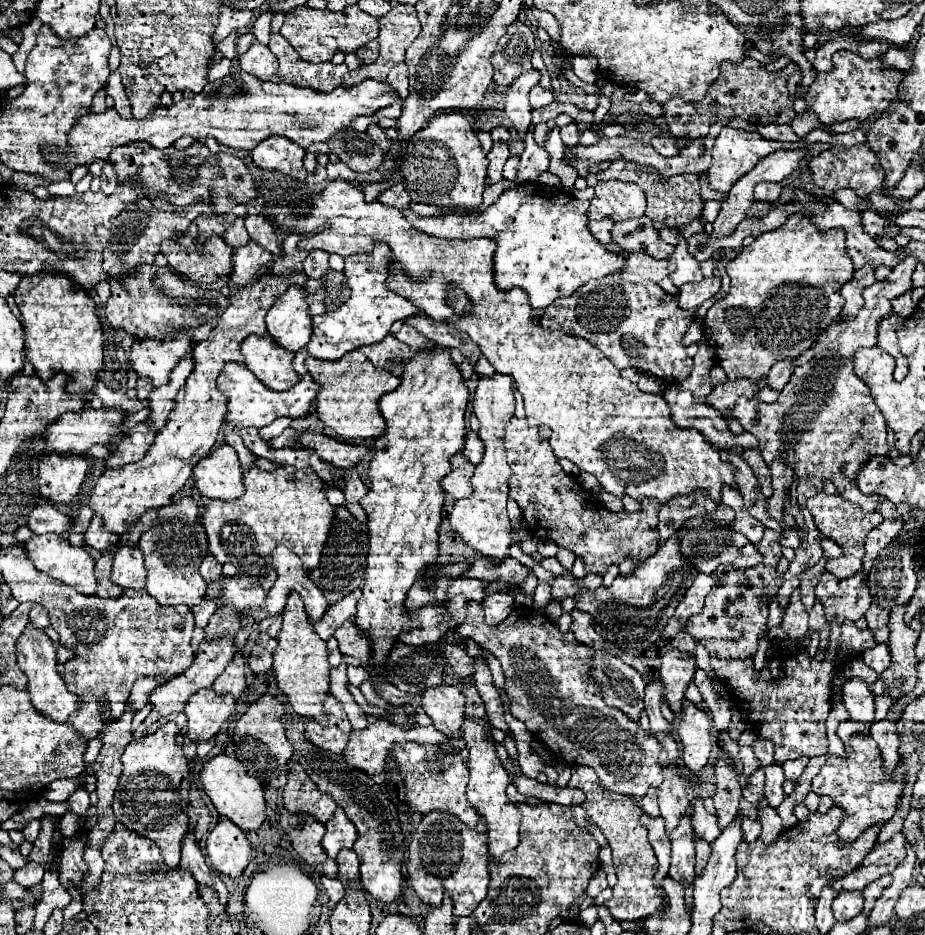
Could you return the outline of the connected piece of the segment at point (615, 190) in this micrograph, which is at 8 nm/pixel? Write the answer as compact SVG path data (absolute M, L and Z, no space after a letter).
M598 182L596 196L590 202L588 216L590 220L612 218L616 222L644 216L646 198L632 182Z

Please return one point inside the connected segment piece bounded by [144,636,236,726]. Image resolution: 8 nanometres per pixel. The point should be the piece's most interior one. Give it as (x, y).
(212, 657)

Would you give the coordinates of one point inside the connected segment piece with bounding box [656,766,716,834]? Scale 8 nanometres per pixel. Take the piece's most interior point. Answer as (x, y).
(674, 794)

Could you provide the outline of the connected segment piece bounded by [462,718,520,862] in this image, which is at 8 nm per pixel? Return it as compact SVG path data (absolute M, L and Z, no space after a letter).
M466 718L462 724L462 738L470 752L470 758L468 758L470 782L468 782L466 796L468 796L468 802L472 804L472 808L480 814L480 818L488 826L488 858L496 862L496 860L500 860L500 856L506 850L516 848L516 844L520 842L520 832L518 832L520 812L518 812L516 804L510 802L506 796L506 786L510 784L510 778L508 778L508 772L504 770L502 762L498 760L494 746L486 740L488 732L486 732L484 724Z

